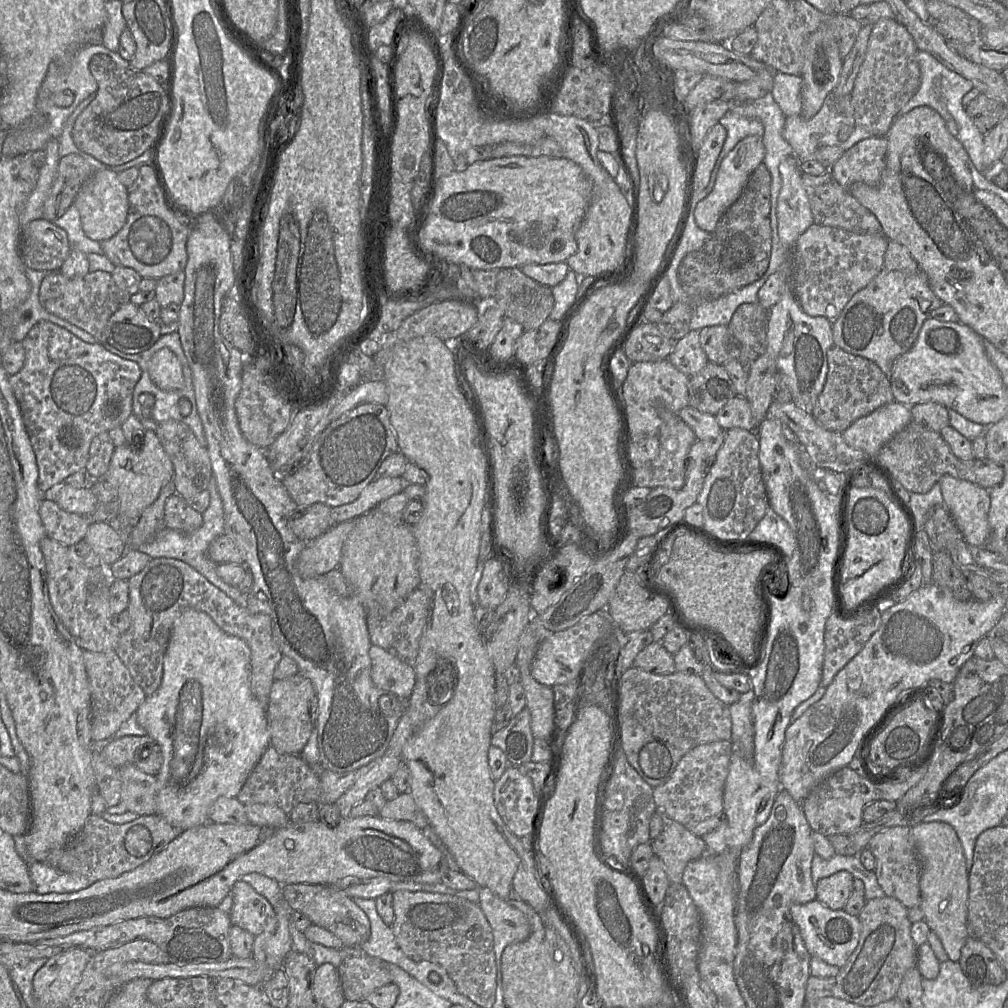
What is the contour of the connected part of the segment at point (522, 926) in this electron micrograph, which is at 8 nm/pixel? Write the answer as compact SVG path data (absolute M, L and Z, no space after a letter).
M479 888L478 891L477 905L492 931L495 962L501 964L504 949L526 940L531 933L531 926L521 910L500 899L488 888Z

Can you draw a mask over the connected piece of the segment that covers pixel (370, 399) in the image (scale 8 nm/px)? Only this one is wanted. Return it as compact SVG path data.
M362 380L345 393L329 414L329 422L338 419L344 413L358 405L377 403L386 405L388 394L383 380Z

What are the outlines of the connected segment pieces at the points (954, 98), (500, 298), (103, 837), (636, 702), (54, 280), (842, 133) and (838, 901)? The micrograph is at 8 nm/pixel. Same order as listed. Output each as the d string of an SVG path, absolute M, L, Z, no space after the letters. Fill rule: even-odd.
M918 50L916 58L921 72L920 87L916 94L902 107L898 116L907 114L919 106L933 108L945 121L950 134L963 145L975 168L985 174L984 135L975 126L966 112L966 107L962 104L963 96L974 87L973 83L928 52Z
M520 268L498 270L495 302L508 317L522 325L524 331L541 326L554 306L551 288L531 279Z
M91 813L83 828L65 846L53 850L45 862L29 864L33 892L76 892L95 882L116 878L146 863L183 832L182 828L171 825L158 814L139 815L136 820L119 825Z
M631 667L616 683L620 748L653 789L668 781L679 761L698 745L731 740L729 706L714 697L700 675L655 675Z
M47 271L39 291L42 307L78 328L86 331L98 341L109 318L124 304L130 302L130 295L122 291L106 271L88 272L84 276L68 278L61 271Z
M851 95L843 98L828 97L819 112L810 119L801 115L786 117L783 135L799 161L813 159L819 145L838 145L847 151L858 142L873 137L869 131L856 123Z
M839 871L815 885L816 899L832 910L842 910L853 892L854 877Z

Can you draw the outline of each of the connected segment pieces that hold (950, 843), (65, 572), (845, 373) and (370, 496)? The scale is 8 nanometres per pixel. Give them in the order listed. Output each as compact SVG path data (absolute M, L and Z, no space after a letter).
M944 822L919 823L910 829L916 852L921 862L920 876L920 909L932 932L940 939L949 960L959 961L961 949L969 937L967 901L968 901L968 872L965 857L959 838L954 828Z
M48 536L40 541L40 549L45 561L46 583L52 608L76 644L81 649L92 652L115 651L121 636L113 624L114 615L109 606L109 587L115 578L107 578L99 568L83 565L67 546Z
M832 346L827 352L828 371L812 416L824 428L843 432L857 419L894 401L888 376L872 361Z
M386 477L373 480L359 497L348 504L331 508L331 525L355 519L374 509L380 502L404 490L408 482L402 477Z

